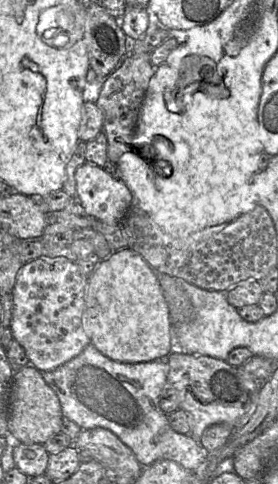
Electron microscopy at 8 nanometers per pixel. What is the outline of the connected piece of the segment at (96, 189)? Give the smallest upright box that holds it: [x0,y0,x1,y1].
[75,162,134,225]

